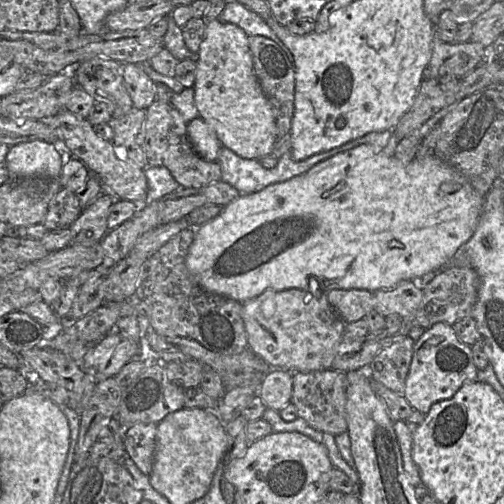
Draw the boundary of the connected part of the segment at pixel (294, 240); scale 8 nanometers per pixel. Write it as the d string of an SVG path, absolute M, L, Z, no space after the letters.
M393 133L392 143L381 152L375 152L369 145L359 145L319 162L307 172L289 180L271 184L255 193L241 194L224 206L215 218L199 227L193 227L195 235L185 260L188 271L204 289L244 303L268 290L307 290L310 284L313 286L318 284L324 293L334 289L360 289L376 292L390 288L402 280L413 280L427 273L437 272L449 265L474 234L486 196L478 194L465 176L434 155L414 159L408 164L402 163L393 156L396 143Z

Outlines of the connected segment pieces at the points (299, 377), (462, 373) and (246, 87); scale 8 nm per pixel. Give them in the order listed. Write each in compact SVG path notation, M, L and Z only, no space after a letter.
M332 369L293 373L291 402L296 406L298 417L310 426L336 436L347 432L347 372Z
M436 323L415 341L404 397L426 415L434 403L452 398L463 384L476 381L477 372L471 347L459 340L452 325Z
M219 19L207 21L203 40L196 57L194 99L199 117L215 132L222 146L245 159L259 160L272 154L277 141L277 128L273 108L266 98L254 72L248 36L235 24Z

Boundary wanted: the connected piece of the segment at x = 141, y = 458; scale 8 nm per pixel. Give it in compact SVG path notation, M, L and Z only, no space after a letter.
M135 423L126 429L126 455L145 475L150 475L155 453L156 423Z

